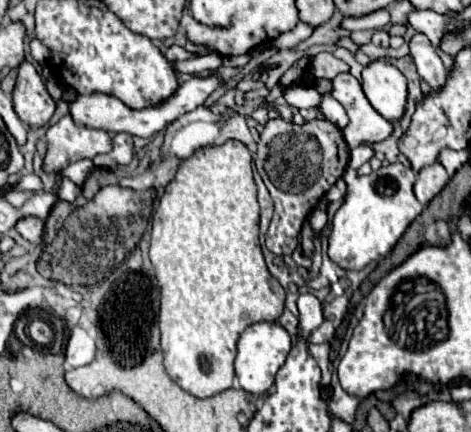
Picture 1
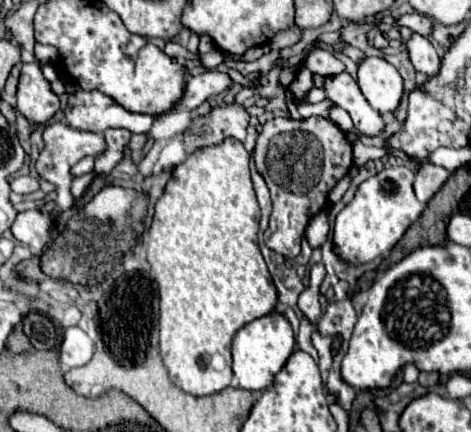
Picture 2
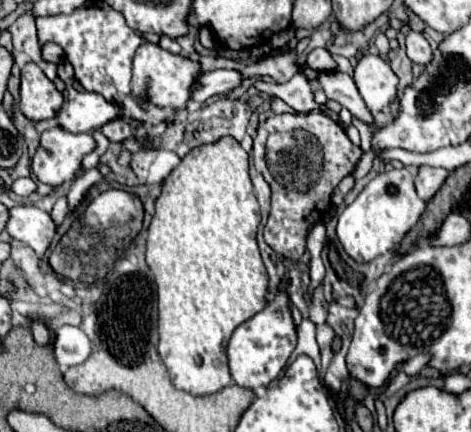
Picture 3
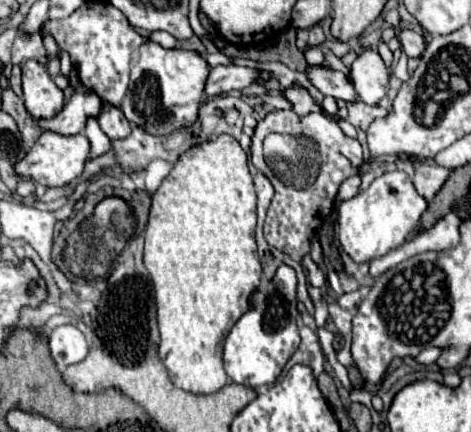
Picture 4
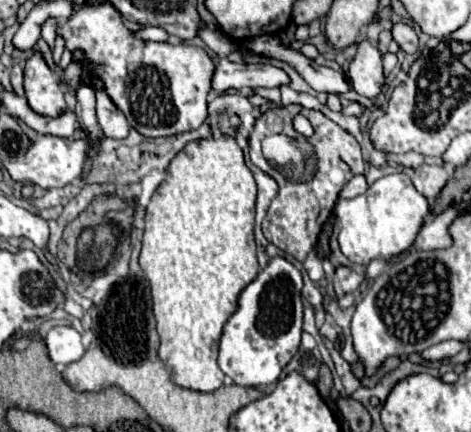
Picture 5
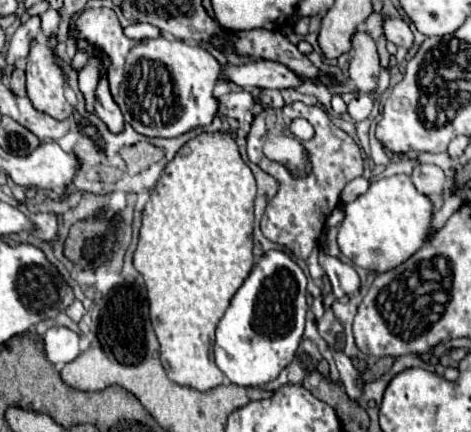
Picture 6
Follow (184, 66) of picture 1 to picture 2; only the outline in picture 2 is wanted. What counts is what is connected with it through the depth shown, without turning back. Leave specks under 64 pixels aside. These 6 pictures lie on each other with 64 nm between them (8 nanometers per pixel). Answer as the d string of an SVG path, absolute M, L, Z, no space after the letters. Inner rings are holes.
M214 48L214 50L210 50L208 54L204 54L200 60L202 60L202 64L204 64L206 68L216 68L224 58L222 58L222 52Z

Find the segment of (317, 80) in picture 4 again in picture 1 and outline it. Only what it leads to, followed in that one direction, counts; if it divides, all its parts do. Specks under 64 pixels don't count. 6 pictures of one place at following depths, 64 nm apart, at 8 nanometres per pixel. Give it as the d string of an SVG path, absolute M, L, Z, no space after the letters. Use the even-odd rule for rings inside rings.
M338 74L332 80L330 96L338 100L350 116L350 124L342 130L350 148L356 148L362 142L380 142L390 136L392 124L370 106L360 82L352 74Z

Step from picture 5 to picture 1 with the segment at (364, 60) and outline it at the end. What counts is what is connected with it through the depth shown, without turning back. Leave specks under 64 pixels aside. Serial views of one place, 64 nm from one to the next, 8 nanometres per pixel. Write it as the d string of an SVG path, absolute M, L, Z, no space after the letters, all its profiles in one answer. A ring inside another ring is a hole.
M378 58L362 70L362 90L370 104L390 122L404 114L406 78L398 68Z

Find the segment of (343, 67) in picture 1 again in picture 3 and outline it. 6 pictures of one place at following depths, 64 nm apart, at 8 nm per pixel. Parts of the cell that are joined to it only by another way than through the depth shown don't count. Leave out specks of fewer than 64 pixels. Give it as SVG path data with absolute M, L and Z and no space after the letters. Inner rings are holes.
M316 48L308 54L306 58L306 64L316 70L316 72L330 72L330 70L336 70L336 62L332 60L330 52L326 48Z

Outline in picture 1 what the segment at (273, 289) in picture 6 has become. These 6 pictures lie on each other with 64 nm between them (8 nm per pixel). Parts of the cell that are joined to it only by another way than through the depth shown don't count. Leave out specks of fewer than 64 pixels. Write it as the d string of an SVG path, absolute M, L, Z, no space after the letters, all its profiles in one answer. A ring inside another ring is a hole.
M256 322L256 324L248 326L238 338L238 354L234 360L238 384L242 386L242 390L256 394L256 396L266 394L270 390L270 386L274 384L274 376L282 368L290 348L292 348L290 334L278 322Z

